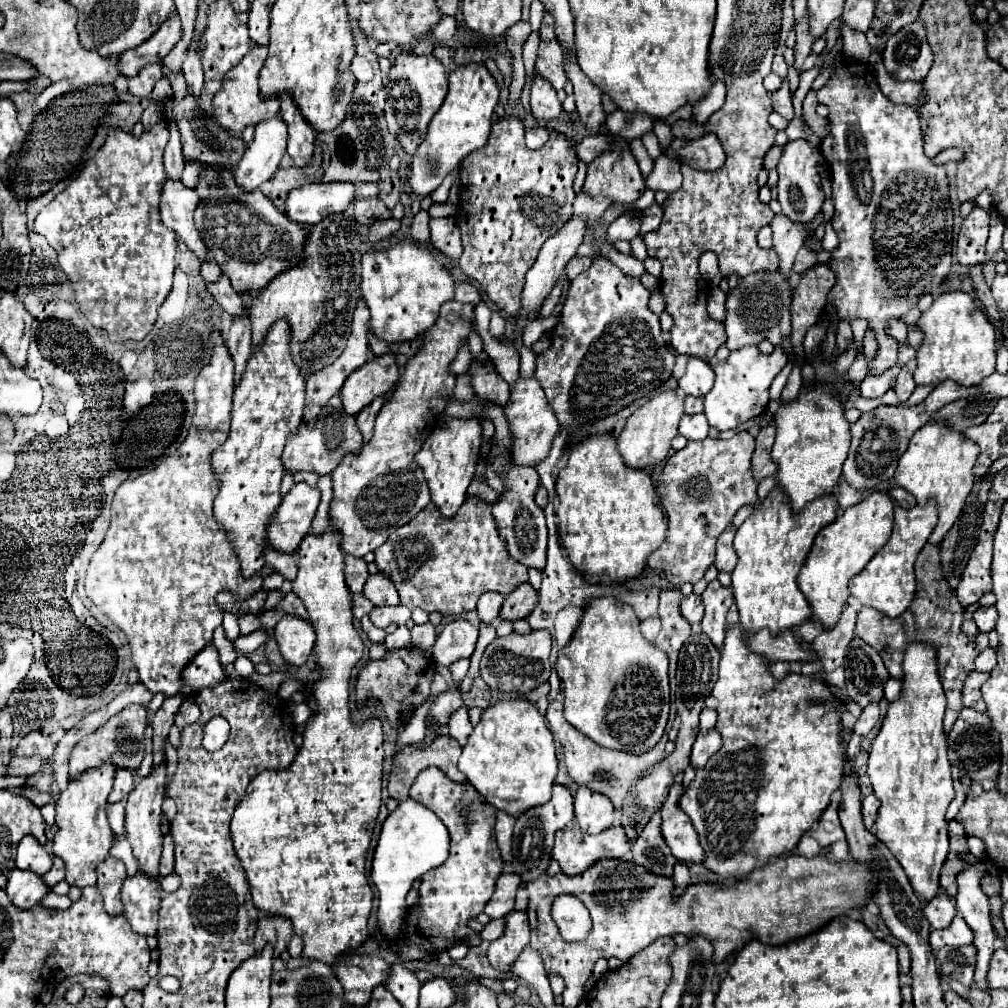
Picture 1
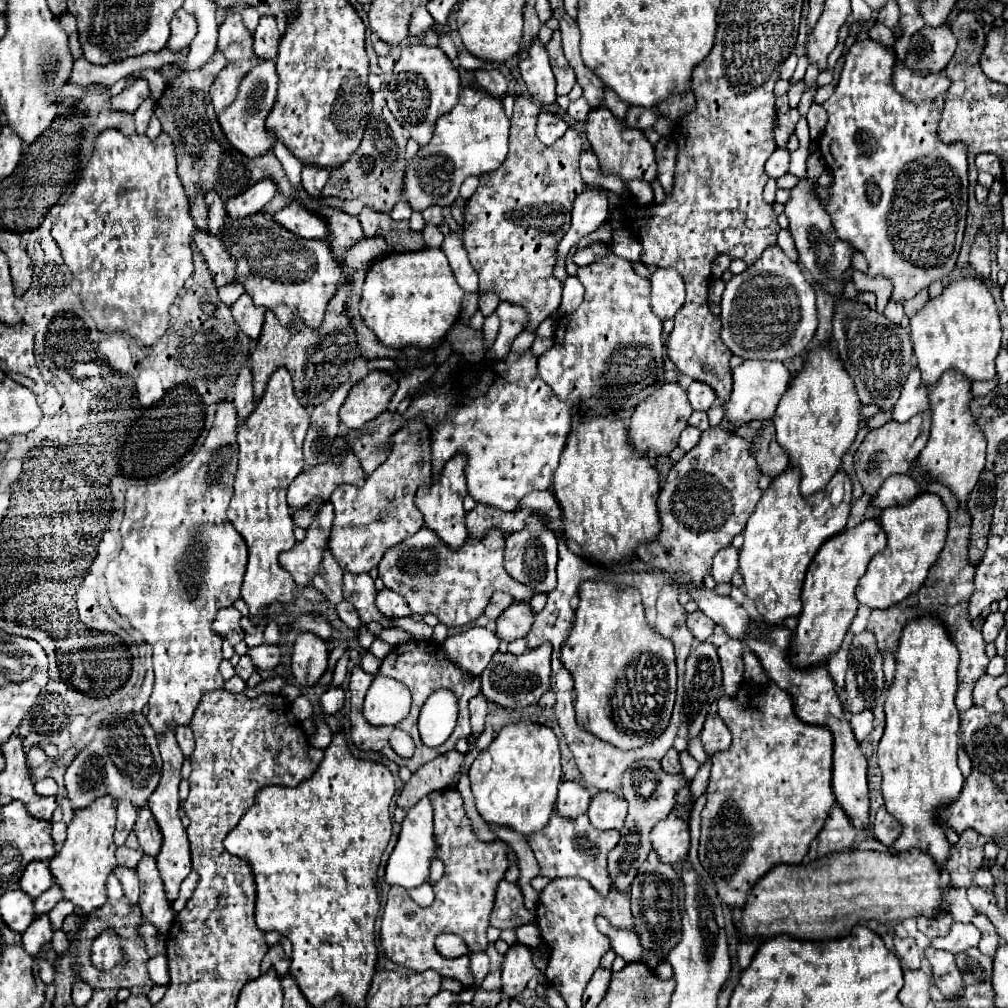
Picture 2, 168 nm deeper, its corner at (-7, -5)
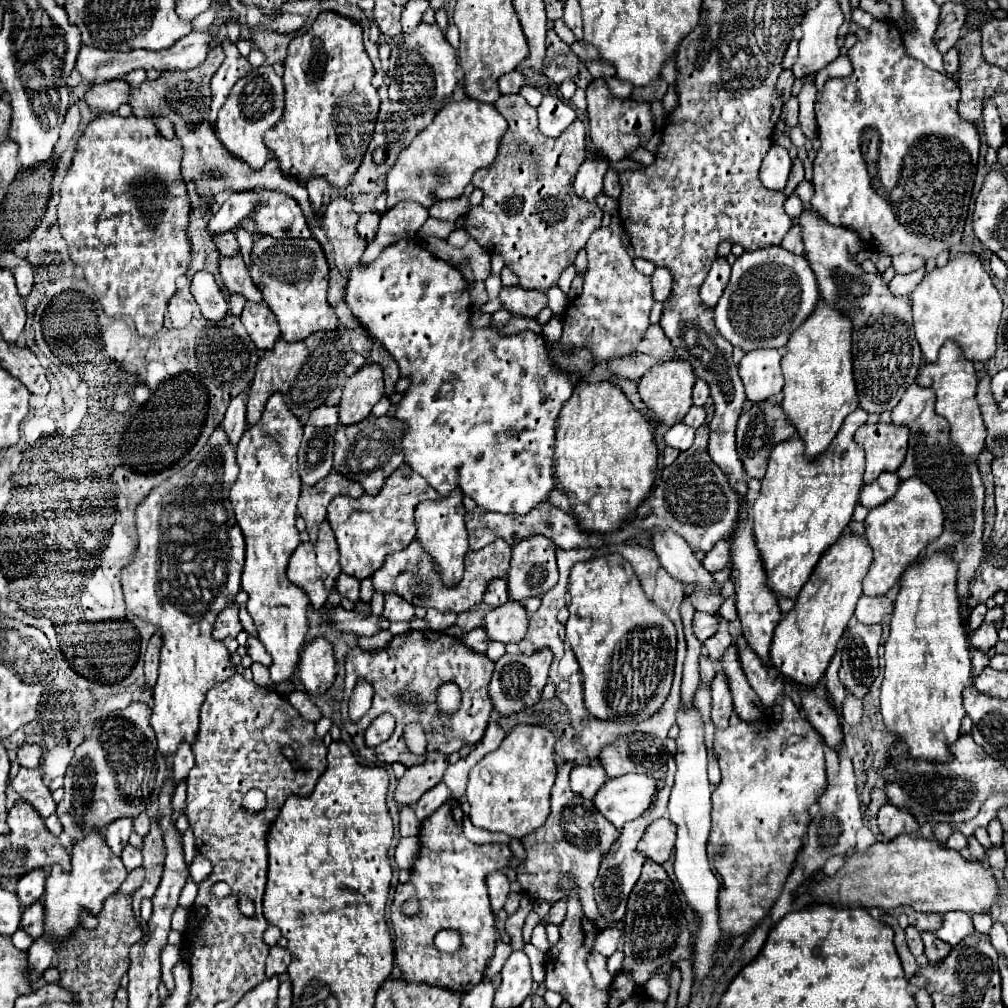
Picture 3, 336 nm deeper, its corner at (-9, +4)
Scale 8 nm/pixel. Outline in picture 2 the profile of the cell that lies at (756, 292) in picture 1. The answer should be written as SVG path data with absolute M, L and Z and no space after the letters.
M777 245L765 249L761 259L749 265L741 275L733 275L727 281L721 301L721 341L731 349L733 355L741 359L775 359L785 361L789 357L801 355L811 343L817 331L817 307L815 307L815 289L807 275L801 271L799 263L791 261Z

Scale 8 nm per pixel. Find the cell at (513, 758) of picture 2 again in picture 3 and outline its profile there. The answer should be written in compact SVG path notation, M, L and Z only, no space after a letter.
M517 724L501 742L501 746L489 752L479 764L475 764L469 772L467 784L467 800L471 804L471 822L477 828L505 832L513 838L523 838L527 832L535 832L535 828L543 826L549 816L549 796L555 782L557 766L555 766L555 734L547 726L535 724Z

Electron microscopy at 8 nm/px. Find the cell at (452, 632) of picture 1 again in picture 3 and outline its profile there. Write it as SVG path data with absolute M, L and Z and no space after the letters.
M483 626L469 630L467 634L463 634L461 640L463 640L463 644L465 644L469 650L473 650L473 652L477 652L477 654L485 654L485 652L487 652L487 646L489 646L489 642L491 642Z

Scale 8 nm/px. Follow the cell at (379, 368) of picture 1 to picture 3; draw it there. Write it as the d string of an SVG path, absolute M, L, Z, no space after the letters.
M365 364L355 376L343 384L343 396L339 402L341 424L357 424L367 418L373 406L385 396L383 370L379 364Z

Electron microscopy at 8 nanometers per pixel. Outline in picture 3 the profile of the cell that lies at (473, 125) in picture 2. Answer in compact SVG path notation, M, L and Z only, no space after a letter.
M473 98L445 104L433 122L399 154L387 174L387 206L393 208L399 202L413 200L429 208L437 200L459 198L475 170L493 164L505 132L507 120L493 104L483 104Z

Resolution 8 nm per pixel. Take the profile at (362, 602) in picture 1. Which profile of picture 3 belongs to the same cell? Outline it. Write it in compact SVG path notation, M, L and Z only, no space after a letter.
M281 392L273 394L271 400L267 400L261 420L249 426L237 444L237 464L241 472L231 486L233 512L247 544L241 588L249 594L247 610L257 626L259 640L273 658L273 664L269 666L273 684L292 679L309 626L309 598L305 590L301 586L295 586L285 574L291 552L301 544L299 530L295 528L297 500L301 490L297 466L301 436L301 420L289 410Z

